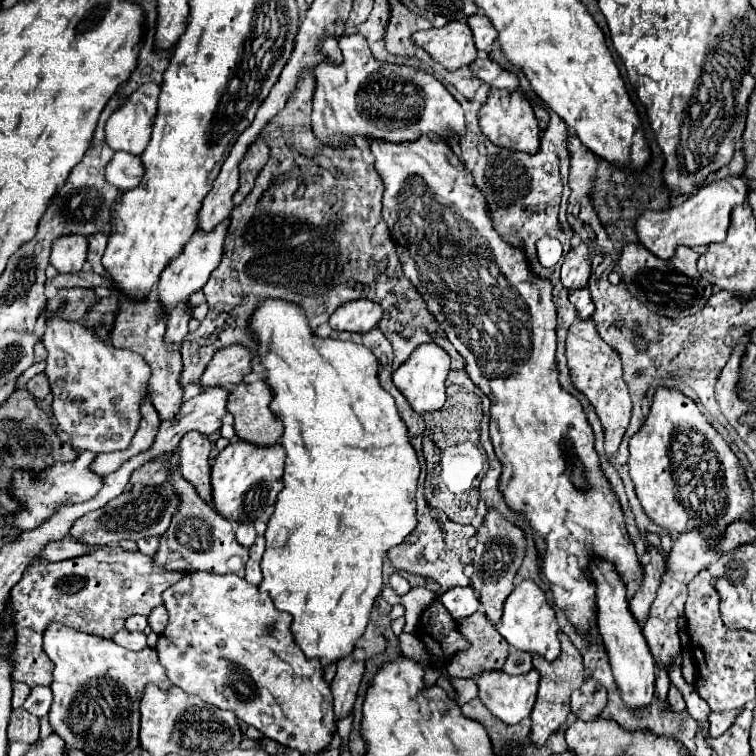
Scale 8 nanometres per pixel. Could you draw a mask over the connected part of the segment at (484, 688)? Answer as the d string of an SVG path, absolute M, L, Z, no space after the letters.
M535 669L523 675L487 671L477 677L477 697L497 719L515 725L523 717L529 717L537 699L537 685L539 673Z

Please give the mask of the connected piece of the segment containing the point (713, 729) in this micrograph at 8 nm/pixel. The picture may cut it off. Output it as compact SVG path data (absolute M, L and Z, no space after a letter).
M743 709L715 711L715 713L711 713L711 715L709 715L709 723L711 723L711 727L709 727L709 735L711 735L711 737L719 737L721 733L725 733L725 731L733 725L733 721L737 719L737 715L739 715L741 711L743 711Z

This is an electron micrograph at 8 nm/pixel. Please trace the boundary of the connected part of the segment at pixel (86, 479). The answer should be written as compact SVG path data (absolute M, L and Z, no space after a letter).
M83 451L73 463L53 465L51 469L47 469L47 473L41 473L37 479L27 477L27 473L15 473L15 477L13 477L13 495L17 497L17 501L25 509L19 511L17 515L7 517L7 523L13 525L19 533L21 531L29 531L29 529L35 529L37 525L41 525L47 517L51 517L51 513L55 513L55 509L59 505L65 505L65 503L83 503L83 501L95 497L95 493L103 485L103 479L99 475L95 475L95 473L89 471L89 463L93 459L95 459L95 453Z

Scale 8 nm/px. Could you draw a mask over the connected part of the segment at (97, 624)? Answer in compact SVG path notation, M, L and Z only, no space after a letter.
M97 547L91 553L59 563L31 563L23 579L11 591L11 611L17 631L15 641L15 671L13 679L29 687L49 687L53 677L53 661L43 651L43 631L51 621L75 627L79 631L111 637L123 629L125 619L131 615L149 615L163 603L161 595L173 583L185 577L185 571L167 571L153 565L149 555L139 551L131 553L115 547Z

